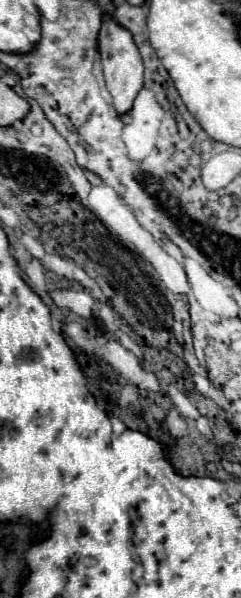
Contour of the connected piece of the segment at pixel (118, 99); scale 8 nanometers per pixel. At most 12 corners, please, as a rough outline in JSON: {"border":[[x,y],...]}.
{"border":[[112,19],[100,57],[114,109],[124,115],[142,89],[142,57]]}

